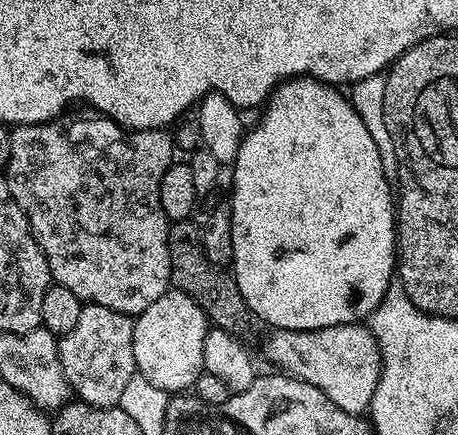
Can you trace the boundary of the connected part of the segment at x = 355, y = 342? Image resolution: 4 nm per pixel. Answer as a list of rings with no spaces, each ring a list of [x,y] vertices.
[[[345,323],[335,327],[325,327],[322,331],[280,331],[269,332],[262,351],[271,363],[271,368],[285,373],[295,379],[302,379],[308,385],[316,385],[340,409],[353,415],[362,415],[369,408],[374,399],[378,378],[382,372],[382,351],[378,347],[376,337],[371,333],[369,326],[362,323]]]

